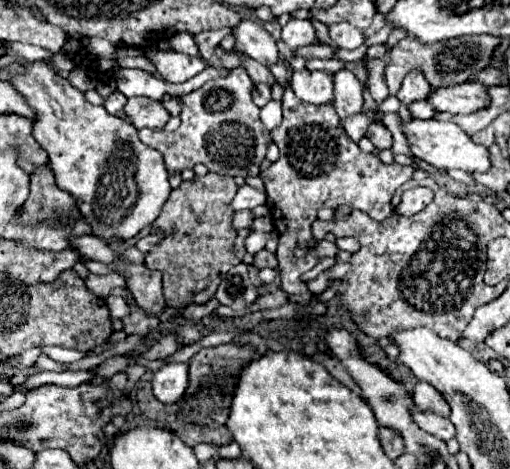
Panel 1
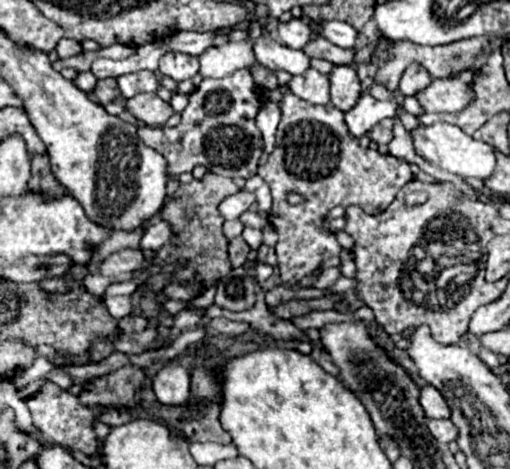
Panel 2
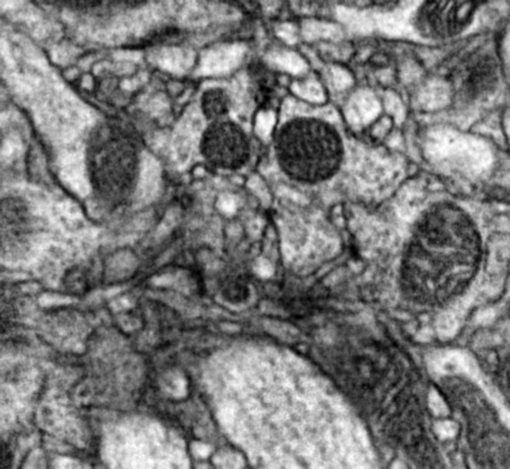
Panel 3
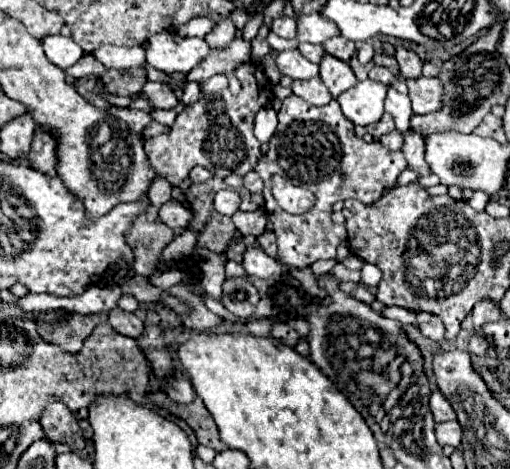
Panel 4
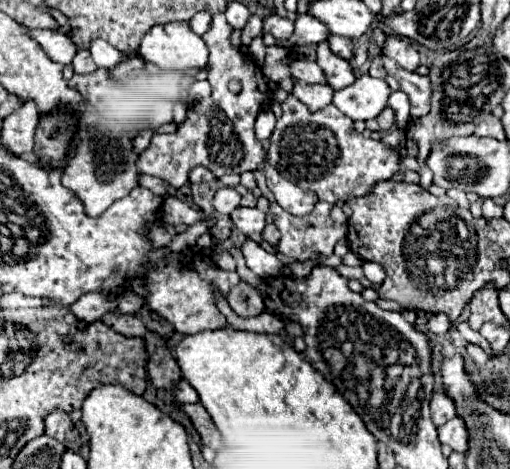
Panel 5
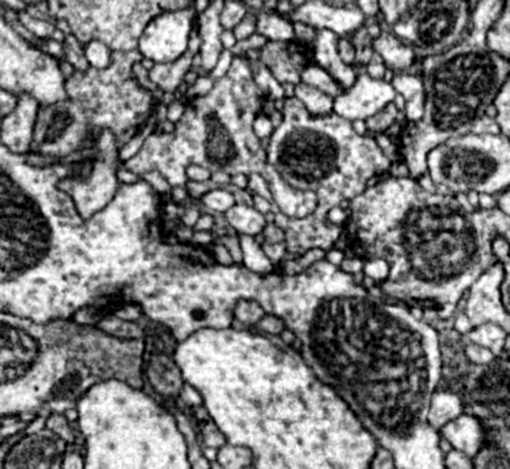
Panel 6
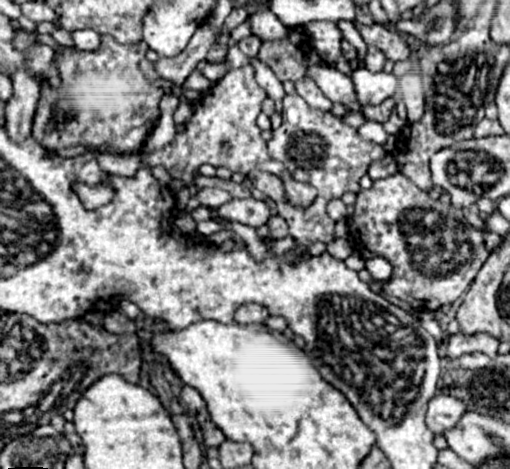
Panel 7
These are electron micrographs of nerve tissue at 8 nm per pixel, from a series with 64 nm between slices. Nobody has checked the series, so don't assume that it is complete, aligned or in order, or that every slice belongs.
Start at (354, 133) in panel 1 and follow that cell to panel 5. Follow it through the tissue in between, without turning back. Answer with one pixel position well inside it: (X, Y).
(366, 99)

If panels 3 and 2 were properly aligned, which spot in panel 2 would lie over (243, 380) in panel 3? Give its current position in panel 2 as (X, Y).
(246, 382)

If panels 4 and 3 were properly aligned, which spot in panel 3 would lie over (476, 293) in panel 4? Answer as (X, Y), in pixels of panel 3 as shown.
(475, 292)

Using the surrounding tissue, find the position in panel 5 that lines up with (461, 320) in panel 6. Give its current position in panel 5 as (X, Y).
(458, 324)

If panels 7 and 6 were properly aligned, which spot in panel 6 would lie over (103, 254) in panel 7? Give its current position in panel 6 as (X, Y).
(99, 260)

